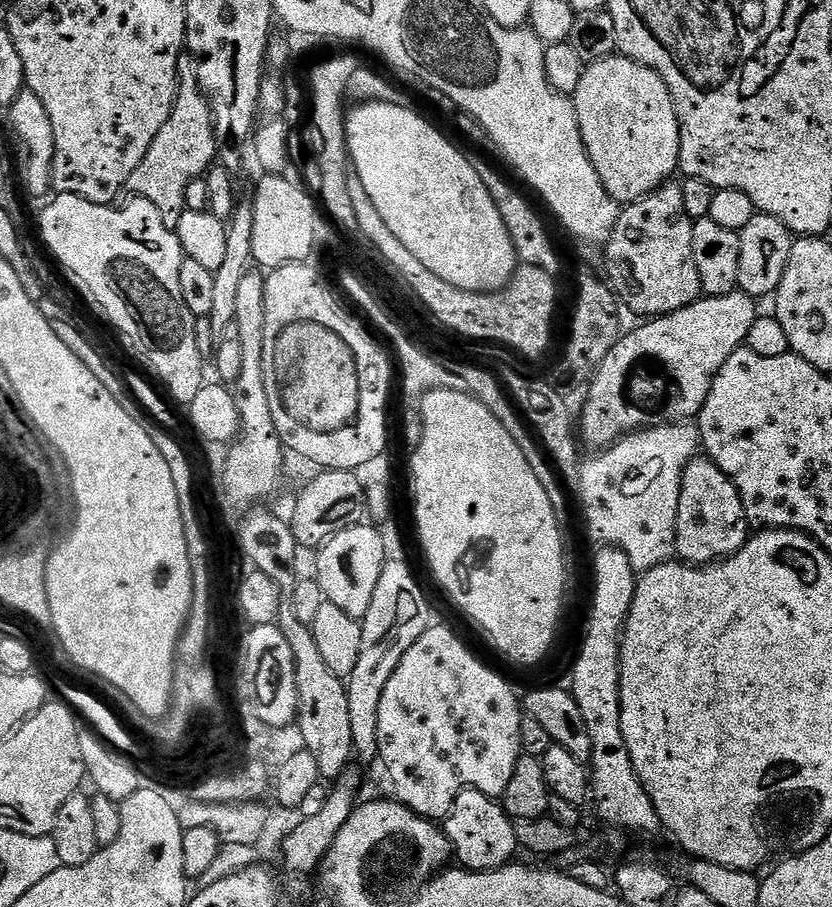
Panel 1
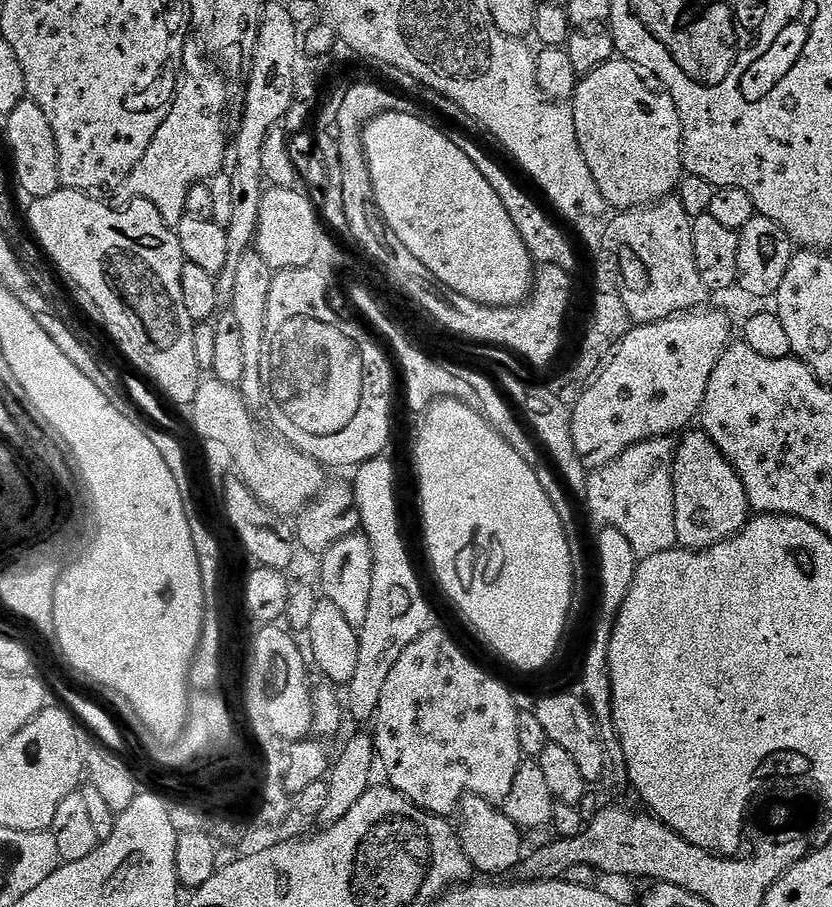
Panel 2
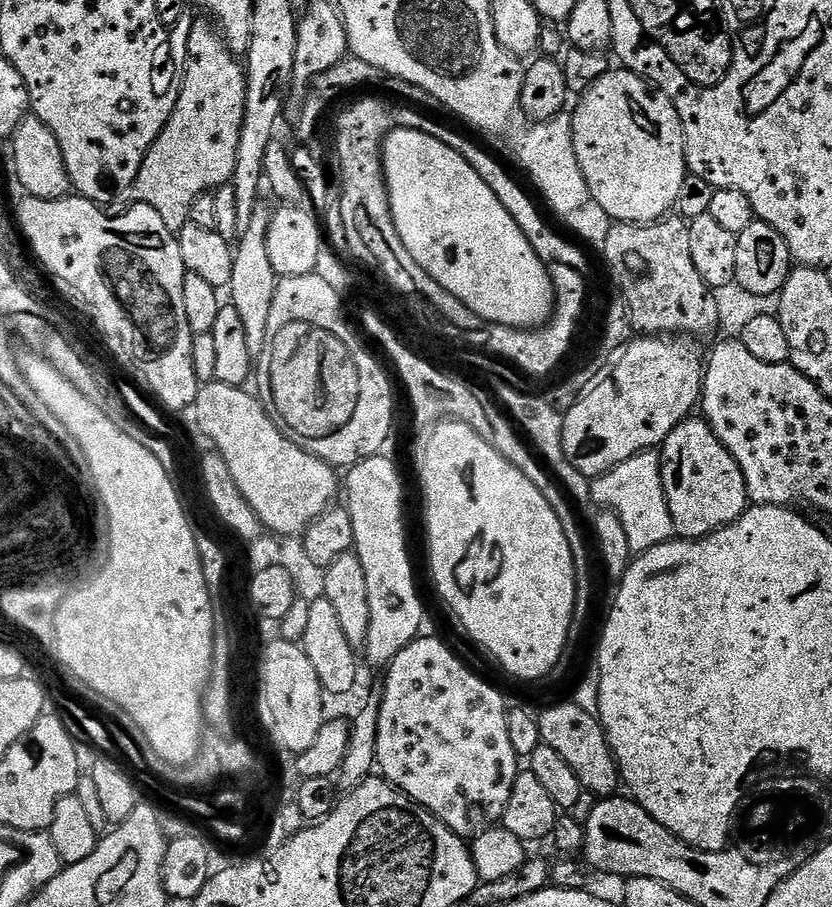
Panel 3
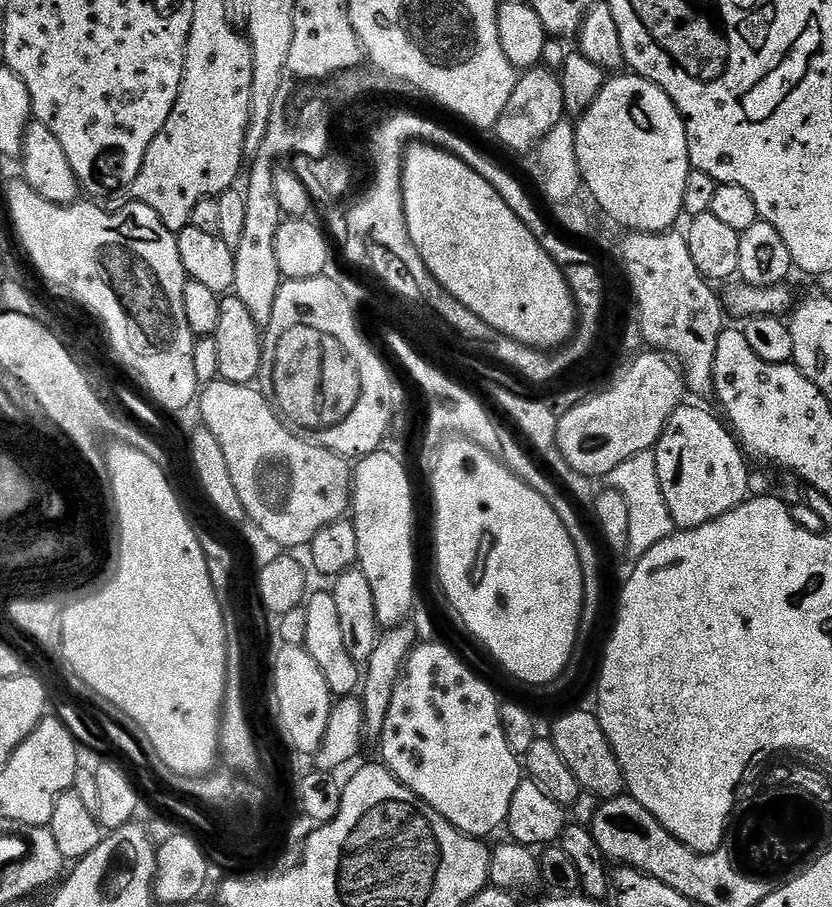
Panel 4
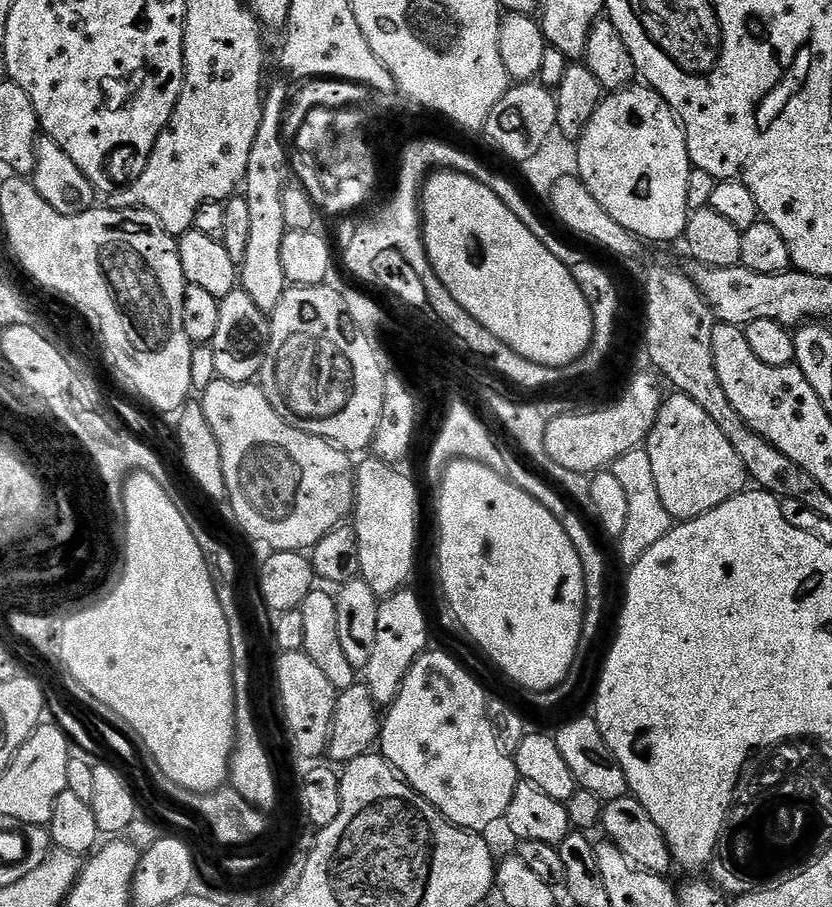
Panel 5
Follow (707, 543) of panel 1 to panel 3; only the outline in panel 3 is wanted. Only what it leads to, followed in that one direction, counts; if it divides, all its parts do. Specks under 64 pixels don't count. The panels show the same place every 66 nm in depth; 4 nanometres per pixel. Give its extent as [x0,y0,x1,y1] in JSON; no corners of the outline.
[660,420,750,540]

